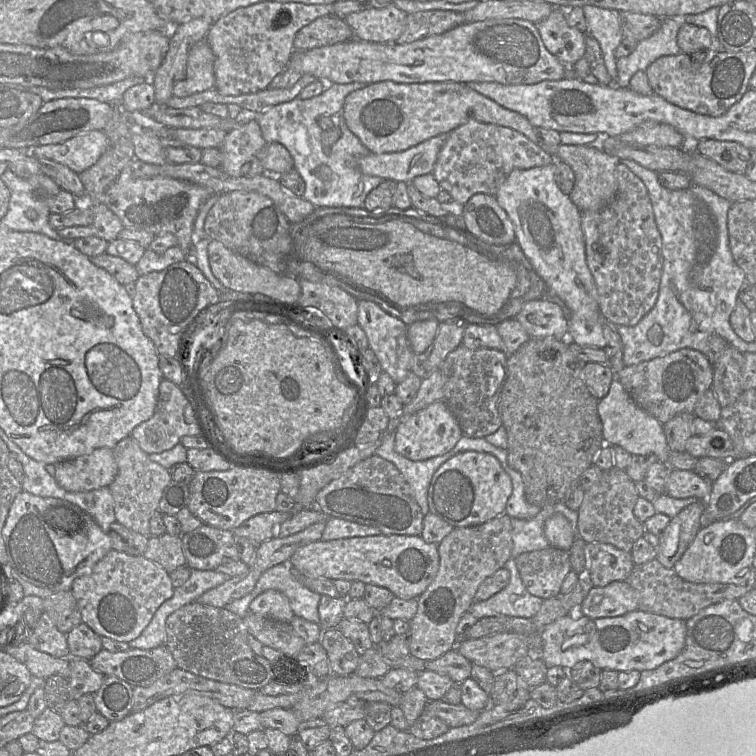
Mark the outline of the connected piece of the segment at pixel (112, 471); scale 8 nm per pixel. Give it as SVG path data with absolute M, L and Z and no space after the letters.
M110 448L69 459L55 465L54 479L69 492L83 492L108 487L117 475L118 467Z

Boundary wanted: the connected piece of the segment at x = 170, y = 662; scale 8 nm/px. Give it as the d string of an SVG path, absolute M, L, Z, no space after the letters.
M165 645L152 649L128 649L110 652L104 648L89 664L97 673L115 676L131 686L149 686L177 668L177 663Z

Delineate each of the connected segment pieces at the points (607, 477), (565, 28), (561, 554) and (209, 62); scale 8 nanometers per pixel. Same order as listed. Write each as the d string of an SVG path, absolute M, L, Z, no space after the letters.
M613 466L602 472L600 480L584 492L583 501L577 510L578 536L586 543L607 543L630 552L635 541L645 530L634 515L634 506L639 495L635 482L625 473Z
M554 8L546 19L535 25L547 50L566 68L573 67L585 55L586 33L568 25L565 9Z
M554 547L522 553L516 557L516 565L528 592L542 599L557 597L564 578L572 570L568 551Z
M206 39L197 42L189 51L185 77L173 87L173 95L187 97L215 88L215 56Z

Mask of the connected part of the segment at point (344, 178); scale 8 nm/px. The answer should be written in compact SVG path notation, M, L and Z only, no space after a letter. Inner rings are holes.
M360 82L327 84L324 91L318 96L310 99L298 97L289 102L271 106L256 115L266 143L281 143L291 153L294 159L294 168L306 184L303 197L315 207L364 208L368 194L383 181L380 177L363 174L353 165L356 159L371 152L349 130L341 115L345 98L351 92L364 86L365 84ZM323 115L339 115L341 136L332 146L323 146L321 140L323 130L319 126L319 118ZM322 165L326 165L332 170L331 179L323 179L319 176L319 167Z

